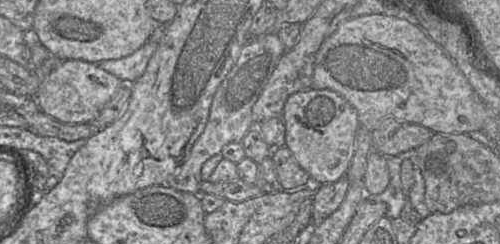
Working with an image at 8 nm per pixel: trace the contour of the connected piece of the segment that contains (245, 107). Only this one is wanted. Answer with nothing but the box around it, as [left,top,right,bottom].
[162,31,285,194]

